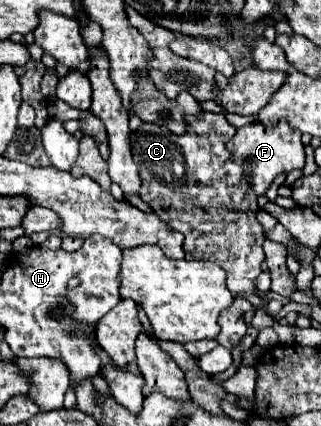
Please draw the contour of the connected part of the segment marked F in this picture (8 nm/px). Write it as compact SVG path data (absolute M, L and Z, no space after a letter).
M286 121L273 128L266 128L262 123L252 123L246 127L236 129L236 135L228 141L228 151L232 153L234 161L240 163L252 179L252 189L256 195L264 195L270 183L280 173L290 173L294 169L304 167L304 145L301 140L302 133L291 129Z

